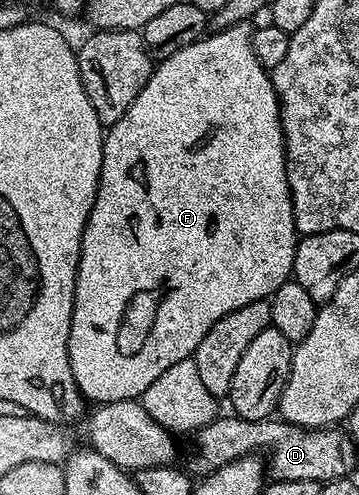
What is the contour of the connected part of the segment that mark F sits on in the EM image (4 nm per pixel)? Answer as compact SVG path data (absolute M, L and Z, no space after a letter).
M249 22L234 23L231 27L223 27L213 33L197 39L192 45L184 45L180 53L172 53L172 57L161 60L151 70L150 79L144 89L140 89L136 101L128 105L120 121L109 124L102 140L100 181L80 245L74 308L68 333L74 380L83 400L90 402L91 399L94 405L141 400L148 385L152 385L152 381L156 381L164 369L172 369L176 361L193 356L196 345L204 341L204 333L208 333L208 329L212 329L220 317L241 309L243 305L252 305L252 301L269 300L274 291L280 289L280 285L287 283L294 270L294 250L300 236L294 230L294 206L286 172L282 109L271 72L256 57Z

